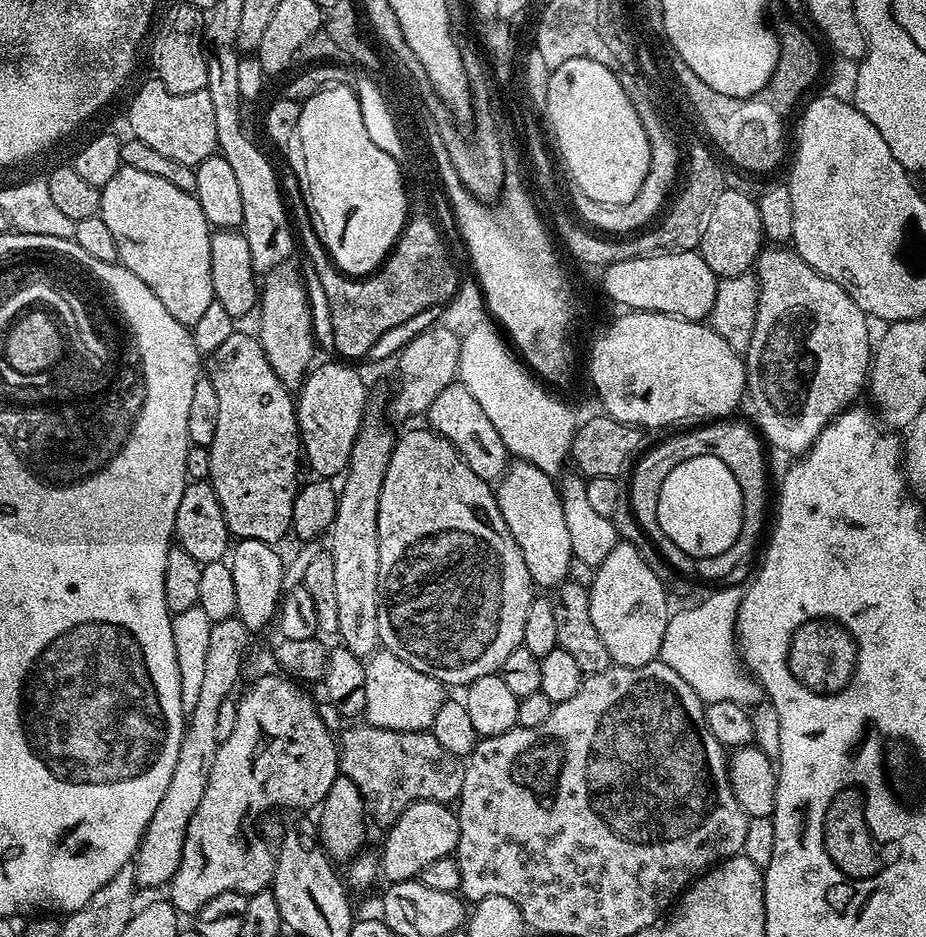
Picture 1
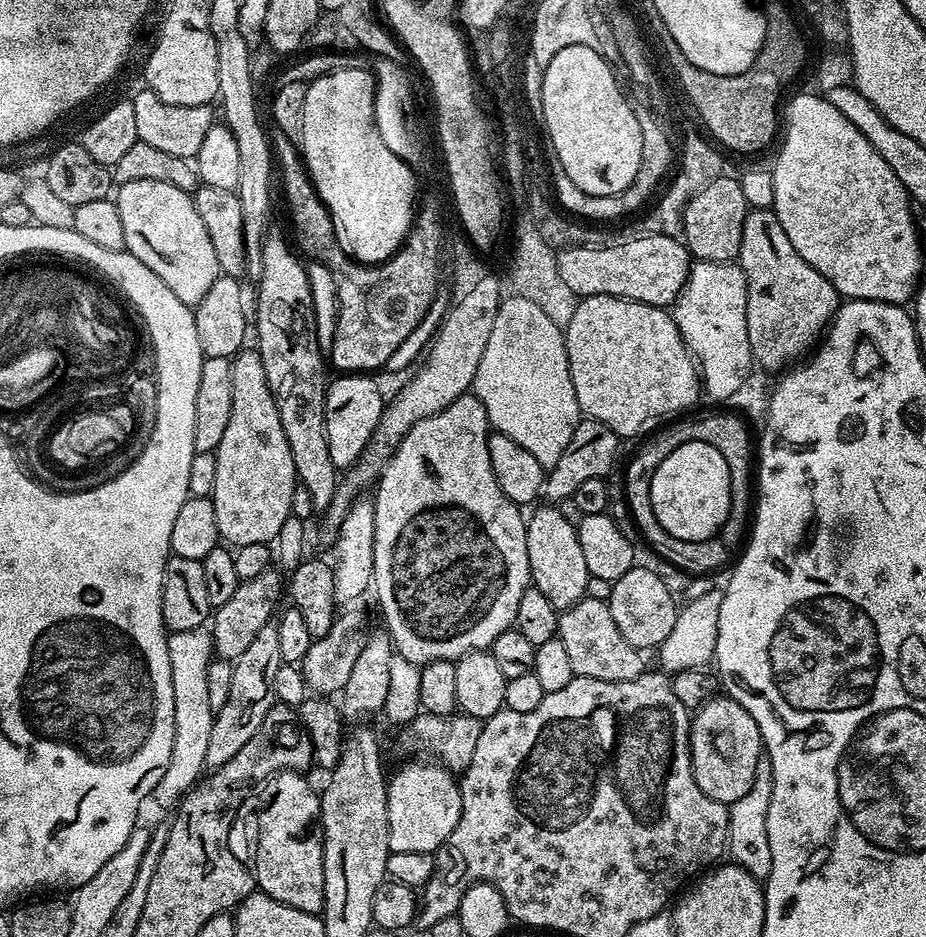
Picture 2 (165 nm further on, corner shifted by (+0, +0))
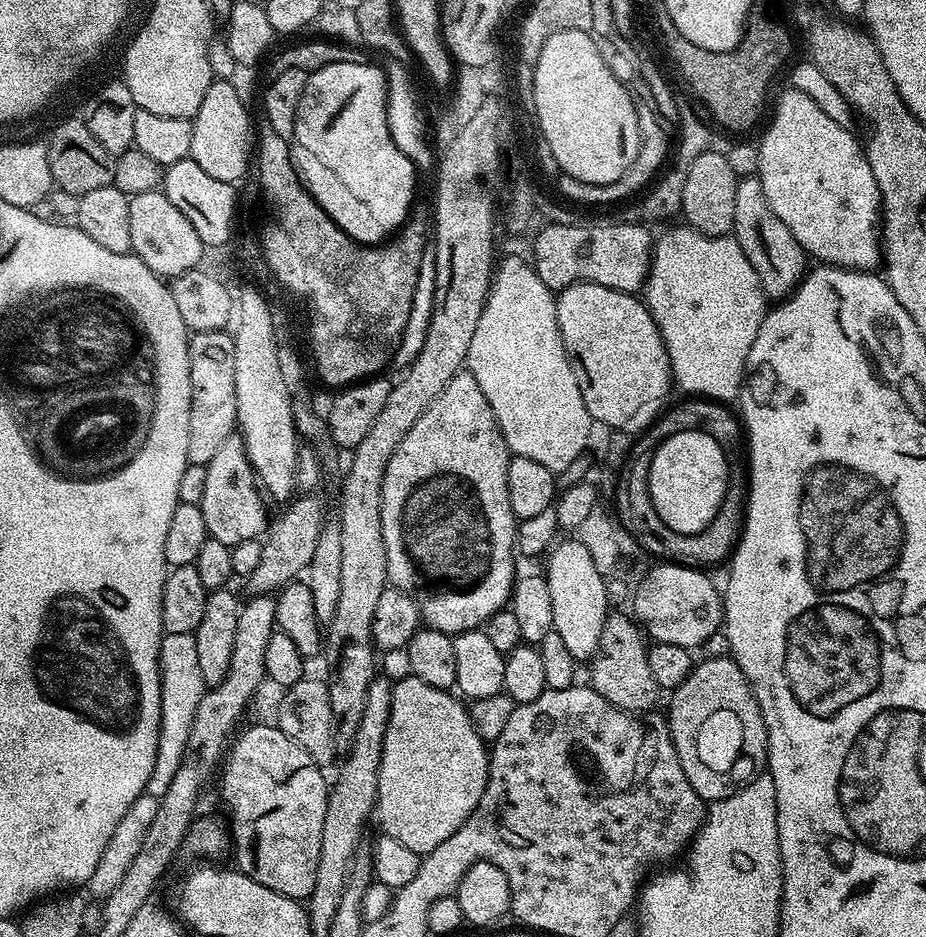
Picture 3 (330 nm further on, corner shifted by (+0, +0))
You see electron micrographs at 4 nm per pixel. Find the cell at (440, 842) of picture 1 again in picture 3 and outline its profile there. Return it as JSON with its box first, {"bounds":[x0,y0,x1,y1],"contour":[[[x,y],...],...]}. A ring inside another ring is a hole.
{"bounds":[374,675,489,858],"contour":[[[413,675],[407,676],[405,680],[397,680],[392,685],[390,718],[386,726],[386,738],[382,746],[382,762],[378,770],[378,794],[376,795],[374,816],[375,819],[380,819],[379,831],[383,835],[395,838],[397,842],[402,842],[402,846],[407,846],[409,850],[414,850],[421,858],[430,850],[434,850],[434,846],[439,846],[441,842],[446,842],[446,838],[450,838],[450,834],[454,834],[454,830],[458,830],[458,826],[462,826],[462,822],[466,822],[466,818],[470,818],[470,814],[474,814],[474,810],[486,790],[486,782],[488,781],[489,749],[486,747],[485,740],[476,732],[476,727],[472,721],[472,713],[466,707],[465,701],[459,695],[453,694],[451,696],[452,694],[451,691],[443,688],[430,686],[430,682],[424,682],[422,678]]]}

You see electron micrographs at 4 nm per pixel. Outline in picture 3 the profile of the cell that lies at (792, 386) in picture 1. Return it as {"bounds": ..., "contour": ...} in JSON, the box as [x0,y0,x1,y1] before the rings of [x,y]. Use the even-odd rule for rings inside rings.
{"bounds":[731,175,806,301],"contour":[[[759,175],[746,176],[736,181],[734,226],[731,235],[735,236],[736,241],[742,246],[742,254],[750,258],[750,266],[754,266],[758,282],[769,301],[783,301],[804,279],[806,253],[794,238],[794,234],[786,230],[786,222],[782,222],[782,218],[778,218],[778,214],[770,210],[766,202],[766,190],[762,190]]]}

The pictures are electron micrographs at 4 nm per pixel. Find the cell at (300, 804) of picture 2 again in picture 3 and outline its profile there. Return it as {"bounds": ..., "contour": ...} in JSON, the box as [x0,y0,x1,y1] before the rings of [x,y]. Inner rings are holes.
{"bounds":[220,723,329,901],"contour":[[[275,723],[268,724],[252,724],[244,733],[237,735],[231,741],[230,747],[227,749],[226,755],[222,760],[222,770],[224,773],[220,776],[220,796],[224,799],[224,804],[228,807],[227,823],[230,825],[230,844],[236,848],[235,867],[239,871],[244,872],[250,878],[254,878],[254,882],[262,882],[262,886],[266,886],[270,890],[274,890],[278,894],[286,894],[286,898],[307,901],[310,890],[314,890],[314,878],[318,874],[318,850],[322,850],[322,821],[326,818],[326,802],[328,801],[329,781],[324,781],[321,765],[314,762],[314,758],[310,758],[310,754],[306,754],[306,750],[302,750],[302,746],[298,746],[298,742],[294,742],[286,734],[282,734],[282,730],[276,727]]]}

